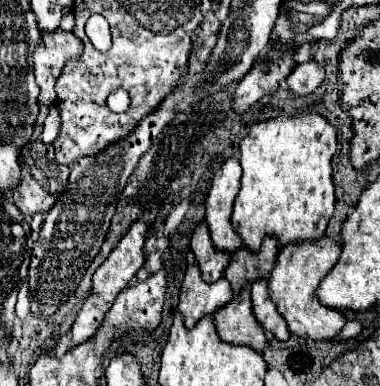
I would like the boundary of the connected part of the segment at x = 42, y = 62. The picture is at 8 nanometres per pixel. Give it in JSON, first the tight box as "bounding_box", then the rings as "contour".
{"bounding_box":[34,29,82,105],"contour":[[[56,29],[52,33],[42,33],[42,45],[34,51],[34,75],[36,83],[40,85],[40,105],[54,105],[56,91],[54,85],[62,67],[70,59],[80,59],[82,43],[76,39],[74,33]]]}

